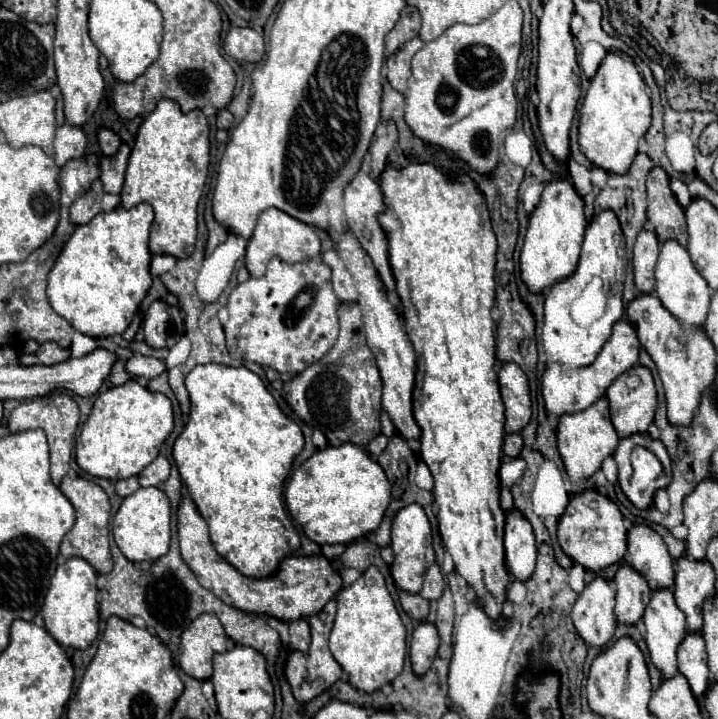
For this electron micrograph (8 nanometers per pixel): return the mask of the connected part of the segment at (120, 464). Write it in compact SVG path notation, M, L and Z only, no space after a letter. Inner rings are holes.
M128 380L126 384L114 386L96 398L76 440L76 462L84 472L96 478L122 480L138 476L158 456L160 446L172 430L174 412L170 398L148 390L136 380Z

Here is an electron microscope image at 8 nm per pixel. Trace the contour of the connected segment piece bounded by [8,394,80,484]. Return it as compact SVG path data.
M48 394L48 396L40 396L40 398L18 404L14 408L10 420L8 420L8 428L14 434L30 430L30 428L42 428L46 432L48 444L50 444L50 462L52 462L50 474L52 474L54 484L60 484L60 480L68 472L78 422L80 422L80 410L78 410L78 404L74 402L72 396L68 396L68 394Z

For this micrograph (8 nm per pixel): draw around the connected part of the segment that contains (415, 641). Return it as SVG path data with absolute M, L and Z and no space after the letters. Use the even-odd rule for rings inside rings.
M424 620L420 622L414 632L412 632L412 640L410 640L410 660L412 660L412 668L418 676L426 674L426 670L430 668L436 650L440 644L440 636L438 636L438 628Z

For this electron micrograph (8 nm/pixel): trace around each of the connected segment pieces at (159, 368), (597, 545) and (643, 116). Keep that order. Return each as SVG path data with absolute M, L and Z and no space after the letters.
M134 352L134 356L130 360L126 360L126 372L132 376L138 376L138 378L150 380L150 378L160 376L164 370L166 370L164 360L158 360L152 356L142 356L138 352Z
M594 490L582 492L570 498L564 516L558 520L558 542L562 552L576 564L590 572L600 572L616 562L620 562L628 550L624 518L616 504Z
M610 52L602 60L596 76L590 80L590 88L580 108L580 150L592 166L598 166L610 174L626 174L638 154L638 140L648 132L650 122L652 104L642 76L632 62L626 62L620 54Z

